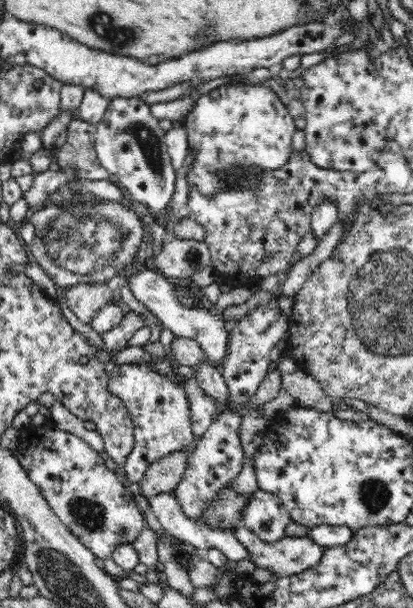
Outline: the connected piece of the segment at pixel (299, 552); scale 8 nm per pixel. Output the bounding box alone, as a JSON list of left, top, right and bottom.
[232,526,325,580]

